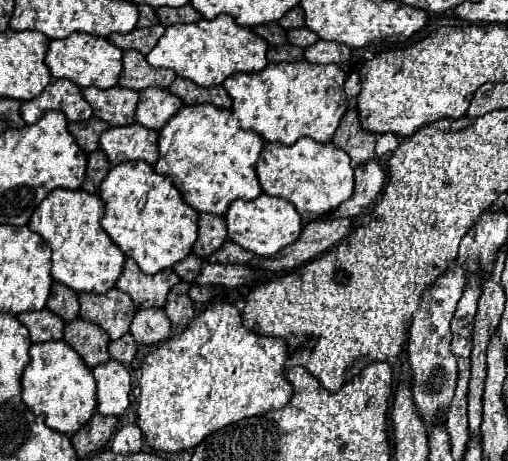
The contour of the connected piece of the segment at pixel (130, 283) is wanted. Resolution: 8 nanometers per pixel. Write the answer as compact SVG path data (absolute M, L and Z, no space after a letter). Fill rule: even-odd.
M127 258L123 264L123 272L115 282L115 288L129 294L137 310L143 310L143 308L163 308L169 290L177 282L179 276L171 268L165 268L149 276L137 268L135 260Z

